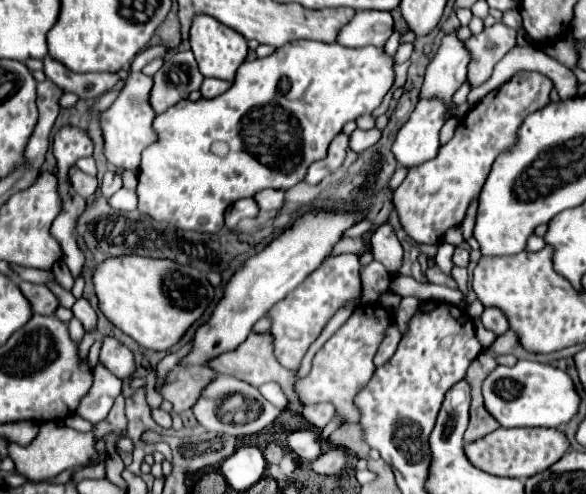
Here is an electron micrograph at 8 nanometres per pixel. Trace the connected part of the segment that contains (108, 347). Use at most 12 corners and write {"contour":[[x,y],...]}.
{"contour":[[103,338],[99,360],[121,380],[133,378],[133,352]]}

